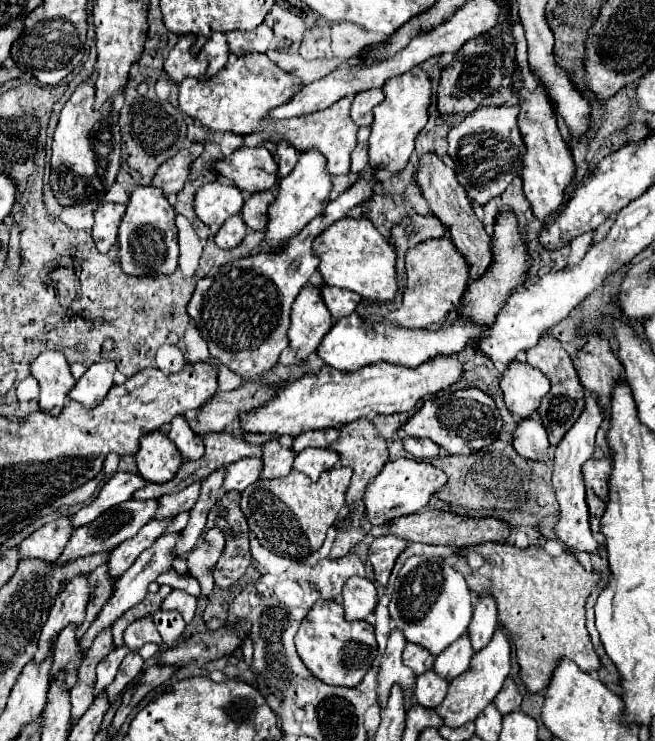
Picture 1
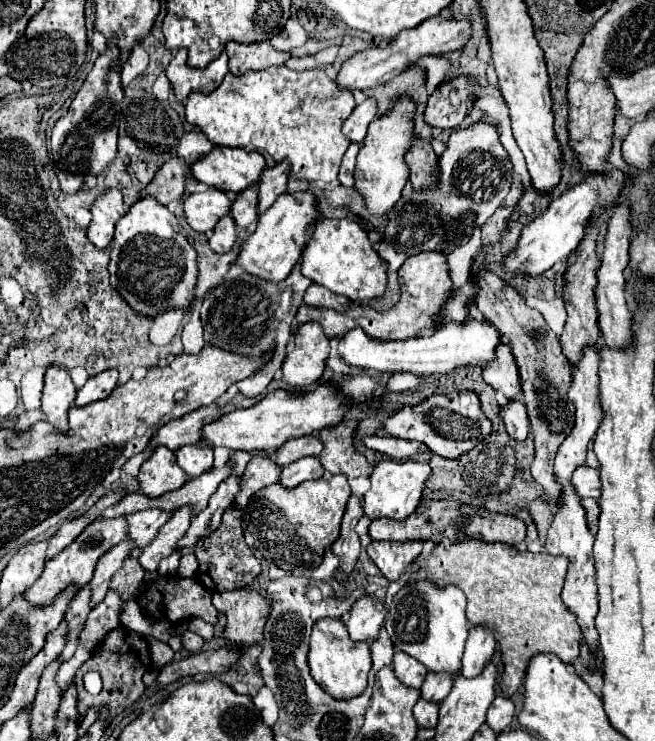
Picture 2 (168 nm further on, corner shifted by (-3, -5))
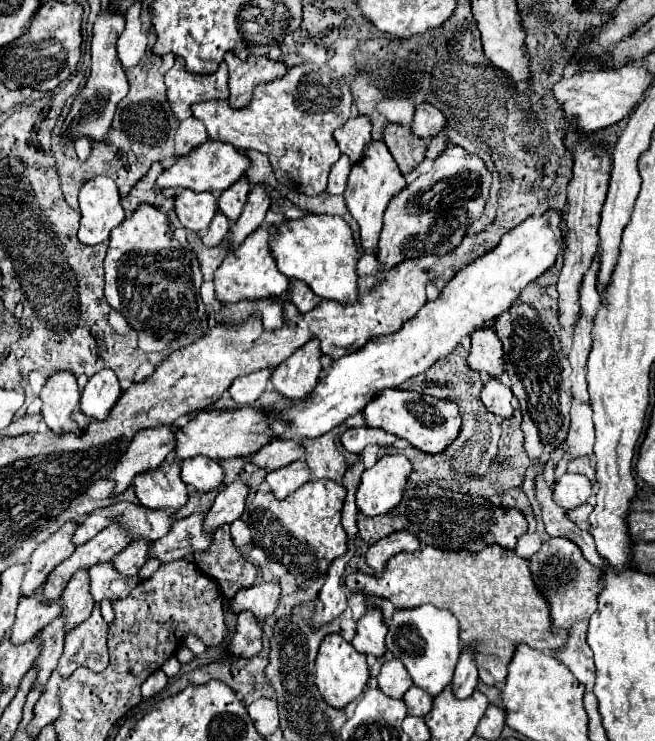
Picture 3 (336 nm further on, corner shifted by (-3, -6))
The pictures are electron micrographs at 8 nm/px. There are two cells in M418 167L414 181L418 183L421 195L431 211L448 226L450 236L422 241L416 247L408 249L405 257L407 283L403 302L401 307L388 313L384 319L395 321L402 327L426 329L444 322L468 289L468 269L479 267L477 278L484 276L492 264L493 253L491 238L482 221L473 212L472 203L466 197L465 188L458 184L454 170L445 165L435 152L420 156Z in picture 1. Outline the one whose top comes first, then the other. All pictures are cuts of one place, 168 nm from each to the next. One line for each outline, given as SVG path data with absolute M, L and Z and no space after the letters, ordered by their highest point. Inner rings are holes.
M435 152L420 156L418 167L414 181L418 183L423 199L429 204L436 217L448 226L450 241L453 241L454 248L465 258L468 268L479 267L477 278L484 276L492 264L491 238L485 231L482 221L479 221L473 212L465 188L458 184L454 170L445 165Z
M450 236L422 241L416 247L408 249L405 269L407 283L401 307L384 318L387 321L395 321L402 327L426 329L431 325L443 323L468 289L468 265L461 253L454 248Z

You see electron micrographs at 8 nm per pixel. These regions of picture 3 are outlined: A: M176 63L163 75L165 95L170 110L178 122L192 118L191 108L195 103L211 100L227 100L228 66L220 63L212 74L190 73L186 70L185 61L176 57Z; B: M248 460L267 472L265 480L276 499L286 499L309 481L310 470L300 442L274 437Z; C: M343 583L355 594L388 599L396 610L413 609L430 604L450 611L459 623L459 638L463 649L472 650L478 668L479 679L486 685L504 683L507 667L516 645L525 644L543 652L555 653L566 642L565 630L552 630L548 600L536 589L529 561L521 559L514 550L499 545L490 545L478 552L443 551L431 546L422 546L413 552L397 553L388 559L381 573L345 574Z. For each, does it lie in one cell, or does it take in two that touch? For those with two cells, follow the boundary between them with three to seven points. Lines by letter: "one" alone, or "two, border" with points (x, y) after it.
A: one
B: two, border (304, 460), (293, 460), (286, 466), (280, 466), (267, 472)
C: one

